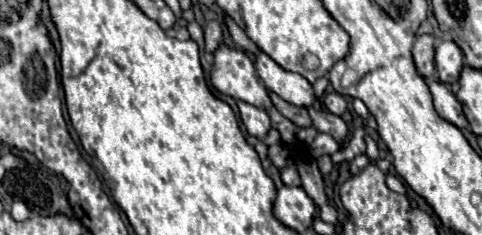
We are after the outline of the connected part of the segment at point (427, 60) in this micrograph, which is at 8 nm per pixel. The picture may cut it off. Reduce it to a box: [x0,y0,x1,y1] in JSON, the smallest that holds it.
[412,35,434,79]

